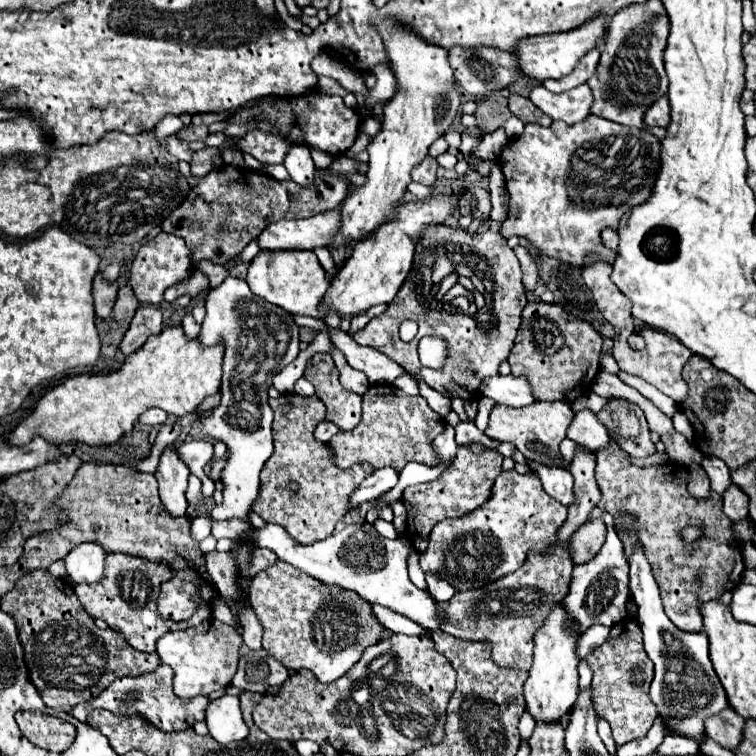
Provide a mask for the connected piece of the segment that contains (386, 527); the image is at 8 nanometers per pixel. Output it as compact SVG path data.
M377 519L377 521L375 521L375 529L377 529L383 537L389 537L389 539L403 537L403 535L395 529L395 525L393 525L393 523L387 523L387 521L383 521L383 519Z

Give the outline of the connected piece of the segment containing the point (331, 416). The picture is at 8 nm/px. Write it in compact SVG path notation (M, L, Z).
M317 353L307 361L303 377L313 383L315 395L325 403L325 421L347 431L361 419L361 397L343 389L339 371L329 353Z

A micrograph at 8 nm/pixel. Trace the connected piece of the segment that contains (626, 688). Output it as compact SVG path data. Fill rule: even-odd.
M623 619L617 623L609 633L607 643L595 649L587 661L593 669L595 707L599 707L599 717L611 725L615 745L621 747L633 739L645 737L653 725L653 719L657 717L657 711L649 699L653 663L643 649L643 637L637 621Z

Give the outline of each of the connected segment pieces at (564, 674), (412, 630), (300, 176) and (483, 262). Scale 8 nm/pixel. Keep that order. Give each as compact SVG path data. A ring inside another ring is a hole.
M559 603L551 609L545 625L535 635L535 655L533 665L529 669L529 677L525 681L523 697L525 697L525 709L531 713L531 717L537 723L557 723L563 715L571 711L571 707L577 701L579 693L579 675L577 665L579 659L575 655L577 635L569 633L565 629L565 611Z
M371 605L371 611L373 615L377 617L377 621L381 621L381 625L393 633L407 633L407 635L417 635L417 633L429 633L425 631L421 625L417 623L411 623L411 619L399 615L399 613L393 613L391 609L385 609L385 607L379 607L379 605Z
M295 145L291 147L291 151L285 157L285 169L291 173L291 179L299 185L311 183L311 179L315 177L315 163L309 155L309 149L305 145Z
M449 225L427 227L421 241L417 243L413 267L399 293L387 305L387 311L379 317L373 317L361 331L353 335L353 339L359 345L375 347L383 355L399 363L405 373L423 379L437 393L471 401L473 397L479 397L481 381L497 375L499 365L507 359L525 305L527 297L521 283L521 267L503 235L493 231L469 235L467 231L457 231ZM455 269L459 269L461 273L473 269L477 273L477 281L481 281L481 307L477 305L473 295L469 295L469 291L459 287L459 283L453 287L453 291L447 293L447 297L439 293L443 277L455 273ZM405 319L419 323L419 333L411 343L403 343L399 339L399 323L403 323ZM425 335L441 335L443 339L447 339L449 361L443 369L427 369L419 363L417 343Z

